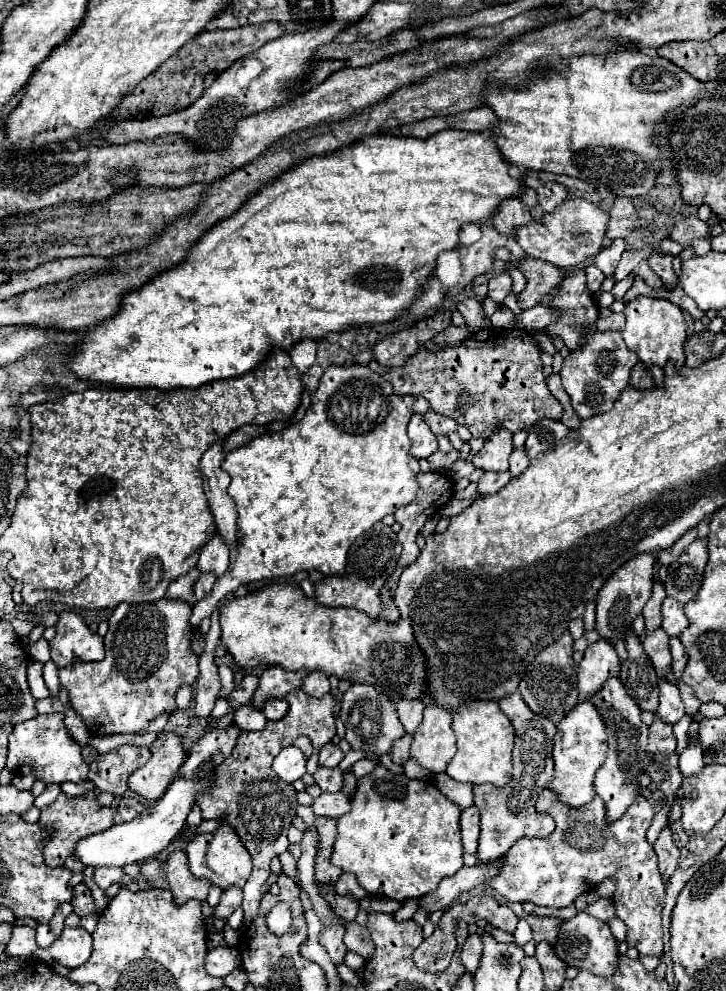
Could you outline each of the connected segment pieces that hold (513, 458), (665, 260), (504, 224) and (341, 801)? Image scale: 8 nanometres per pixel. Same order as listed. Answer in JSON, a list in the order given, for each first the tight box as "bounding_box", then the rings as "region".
[{"bounding_box":[510,449,530,477],"region":[[[514,449],[512,455],[510,455],[510,473],[516,477],[516,475],[520,475],[528,465],[530,465],[530,459],[526,457],[526,451],[524,451],[524,449]]]},{"bounding_box":[648,251,678,285],"region":[[[652,251],[650,257],[648,257],[648,265],[650,269],[662,277],[664,285],[676,285],[678,283],[678,277],[672,269],[672,255],[668,253],[658,253],[658,251]]]},{"bounding_box":[492,197,532,233],"region":[[[510,197],[500,203],[498,215],[492,217],[492,223],[500,233],[512,233],[516,225],[528,225],[532,221],[530,209],[522,203],[520,197]]]},{"bounding_box":[312,791,350,819],"region":[[[340,791],[340,793],[320,793],[314,803],[312,809],[316,815],[324,815],[324,817],[332,817],[338,819],[344,813],[350,811],[350,799]]]}]

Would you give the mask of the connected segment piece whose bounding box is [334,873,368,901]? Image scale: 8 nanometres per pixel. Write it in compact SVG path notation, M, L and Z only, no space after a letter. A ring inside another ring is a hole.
M342 873L342 875L338 877L338 881L334 883L334 887L336 887L336 891L338 891L340 895L354 897L356 901L360 901L362 897L368 895L366 889L362 889L360 883L356 881L356 875L352 875L352 873Z

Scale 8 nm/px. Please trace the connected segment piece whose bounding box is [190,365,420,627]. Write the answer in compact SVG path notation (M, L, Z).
M366 365L330 367L312 395L312 407L298 423L276 435L260 435L226 455L222 469L232 479L228 495L234 499L238 511L238 545L232 547L230 567L224 577L218 577L208 597L194 605L190 617L192 627L198 627L204 617L210 617L218 601L234 593L242 583L294 575L300 569L318 569L324 575L344 573L346 553L352 541L384 515L394 513L400 505L408 505L416 497L416 473L420 467L418 459L408 453L410 439L406 433L412 417L412 403L414 397L394 395L392 385Z

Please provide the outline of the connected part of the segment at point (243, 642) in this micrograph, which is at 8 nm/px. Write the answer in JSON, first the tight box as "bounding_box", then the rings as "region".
{"bounding_box":[220,583,428,703],"region":[[[274,583],[274,585],[268,585],[268,587],[262,587],[254,593],[248,593],[246,597],[242,599],[230,599],[222,609],[220,609],[220,625],[222,625],[222,641],[226,643],[228,651],[232,653],[234,661],[240,665],[240,667],[270,667],[270,665],[280,665],[282,669],[286,671],[302,671],[302,669],[308,669],[308,671],[322,671],[326,673],[328,677],[334,675],[338,679],[346,679],[350,683],[368,683],[372,685],[380,695],[388,697],[392,703],[400,701],[400,699],[416,699],[416,701],[422,701],[428,693],[426,693],[426,657],[424,657],[424,651],[420,649],[420,645],[416,645],[416,637],[412,633],[412,621],[408,619],[398,619],[394,623],[388,623],[388,621],[380,621],[380,619],[370,619],[366,613],[362,611],[356,611],[356,609],[350,609],[350,607],[326,607],[326,605],[320,605],[318,601],[314,601],[314,597],[306,597],[302,593],[302,589],[296,585],[288,585],[288,583]]]}

